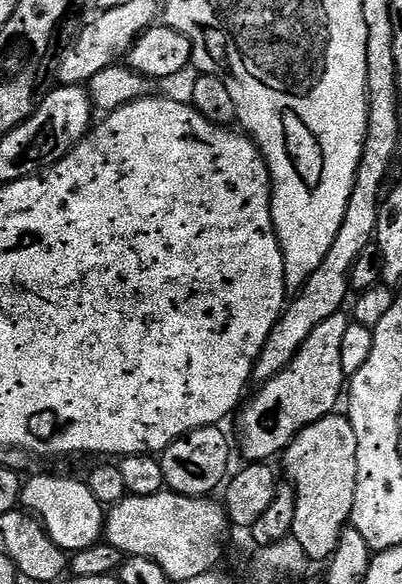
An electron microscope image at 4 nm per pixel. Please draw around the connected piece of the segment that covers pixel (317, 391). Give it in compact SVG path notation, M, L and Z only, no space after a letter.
M340 311L331 316L297 351L293 363L281 375L277 375L272 381L262 382L258 386L259 390L255 393L255 398L251 402L248 400L242 406L239 417L239 441L243 444L243 453L247 456L246 460L251 463L267 463L284 452L291 440L305 427L317 423L317 419L330 417L336 412L335 404L340 404L341 398L345 393L345 378L341 367L341 343L345 336L345 327L349 324L349 317L346 312Z

